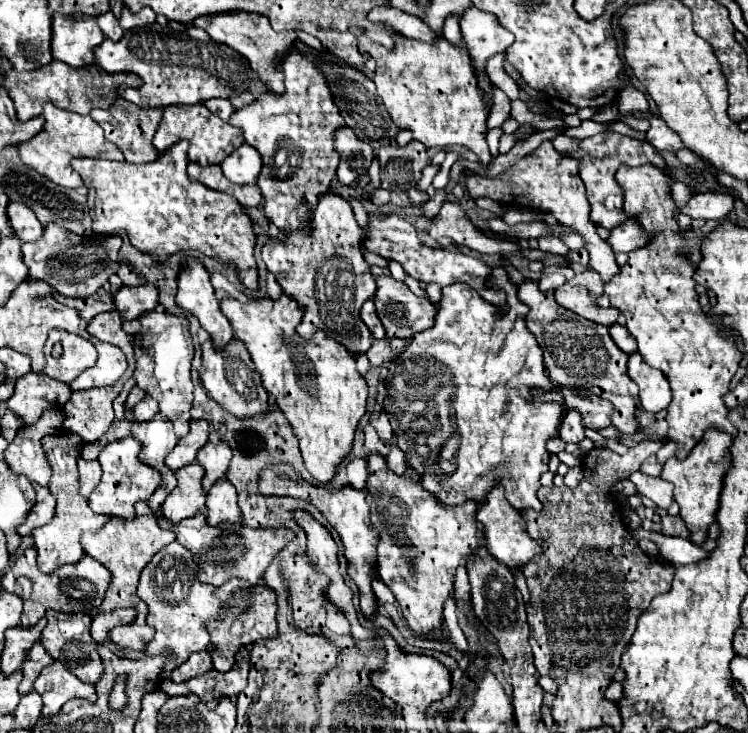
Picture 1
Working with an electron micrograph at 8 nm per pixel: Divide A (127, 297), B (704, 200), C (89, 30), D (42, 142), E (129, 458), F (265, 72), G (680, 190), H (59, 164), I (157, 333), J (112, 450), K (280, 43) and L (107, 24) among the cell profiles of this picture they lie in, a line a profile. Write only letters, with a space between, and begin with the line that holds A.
A
B
C
D H
E J
F K
G
I
L

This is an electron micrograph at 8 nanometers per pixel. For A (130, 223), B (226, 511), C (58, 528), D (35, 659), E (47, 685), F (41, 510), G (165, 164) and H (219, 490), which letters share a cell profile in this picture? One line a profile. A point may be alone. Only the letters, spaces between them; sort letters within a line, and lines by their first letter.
A G
B H
C
D
E
F

